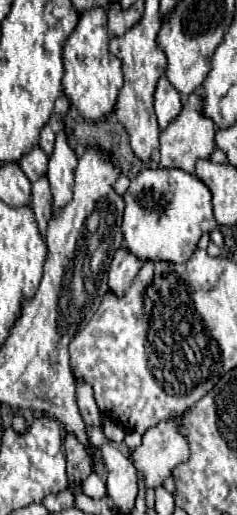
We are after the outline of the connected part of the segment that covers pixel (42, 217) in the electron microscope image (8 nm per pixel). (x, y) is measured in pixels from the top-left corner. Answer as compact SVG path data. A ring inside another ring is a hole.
M41 178L33 182L33 194L31 194L31 210L35 216L35 222L39 226L41 236L45 236L47 222L51 218L51 192L49 192L49 182L47 178Z

